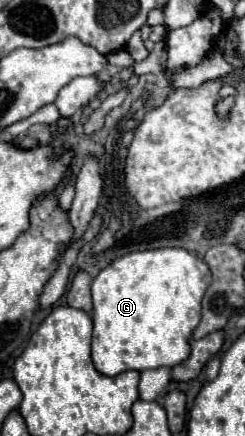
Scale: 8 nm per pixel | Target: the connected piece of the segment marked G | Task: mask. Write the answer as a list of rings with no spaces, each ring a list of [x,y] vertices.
[[[150,249],[128,253],[98,273],[92,281],[92,361],[98,373],[114,377],[124,371],[174,367],[188,359],[190,339],[200,323],[200,303],[212,277],[208,265],[184,249]]]

